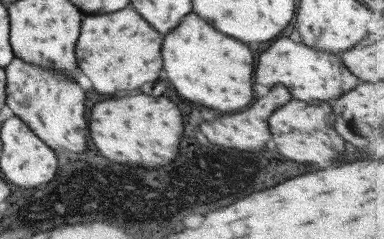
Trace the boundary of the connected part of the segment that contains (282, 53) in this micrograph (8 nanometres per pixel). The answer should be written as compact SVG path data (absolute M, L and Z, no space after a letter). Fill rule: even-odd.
M280 38L272 42L256 60L254 68L254 80L256 84L262 84L266 88L272 88L276 84L282 84L288 88L290 96L302 102L312 102L312 100L336 100L344 92L352 90L358 84L358 78L352 76L340 62L338 56L308 48L306 44L299 40L288 40Z

